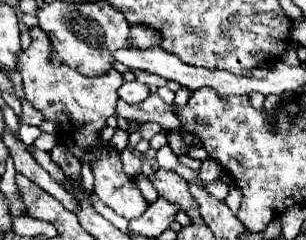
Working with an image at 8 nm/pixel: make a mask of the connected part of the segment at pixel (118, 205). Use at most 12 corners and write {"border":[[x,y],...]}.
{"border":[[38,25],[18,55],[26,99],[92,165],[96,197],[126,219],[148,203],[98,139],[122,75],[52,63]]}

